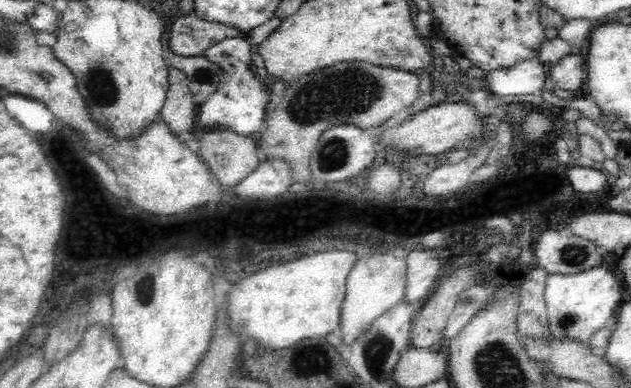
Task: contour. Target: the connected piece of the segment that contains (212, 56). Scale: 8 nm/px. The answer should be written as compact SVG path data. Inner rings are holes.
M245 36L225 39L203 53L205 58L223 66L223 75L221 75L221 83L217 91L207 101L199 104L199 125L204 131L224 129L245 137L259 131L261 122L265 119L264 114L269 97L265 87L268 87L268 82L265 81L263 84L255 80L253 74L249 72L249 63L252 61L249 55L251 55L250 44Z

